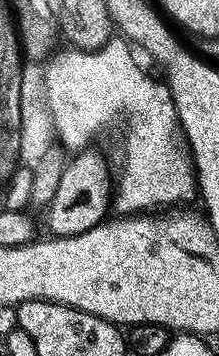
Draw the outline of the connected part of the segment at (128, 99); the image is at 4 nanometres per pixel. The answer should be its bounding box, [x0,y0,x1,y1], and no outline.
[44,35,198,216]

